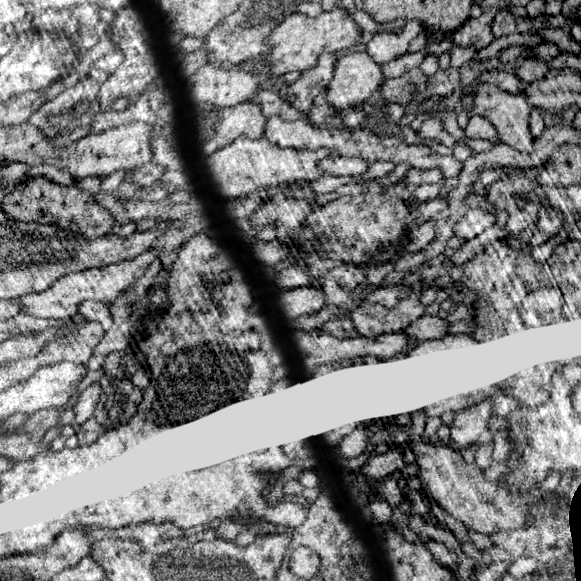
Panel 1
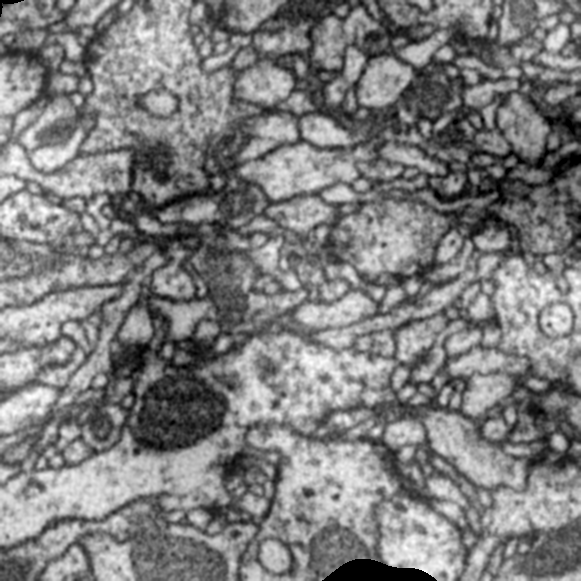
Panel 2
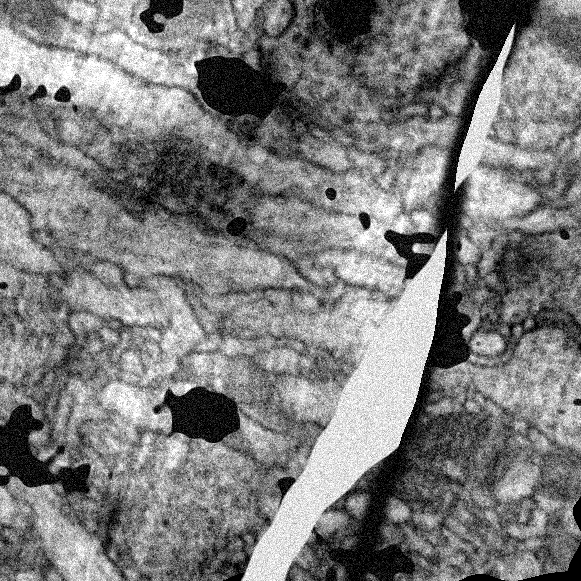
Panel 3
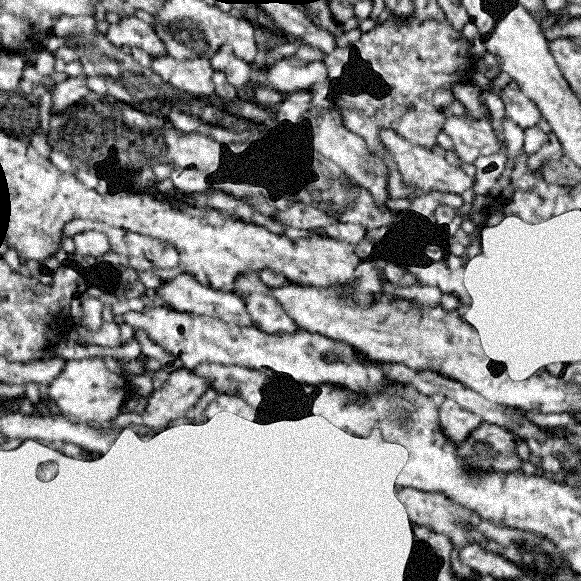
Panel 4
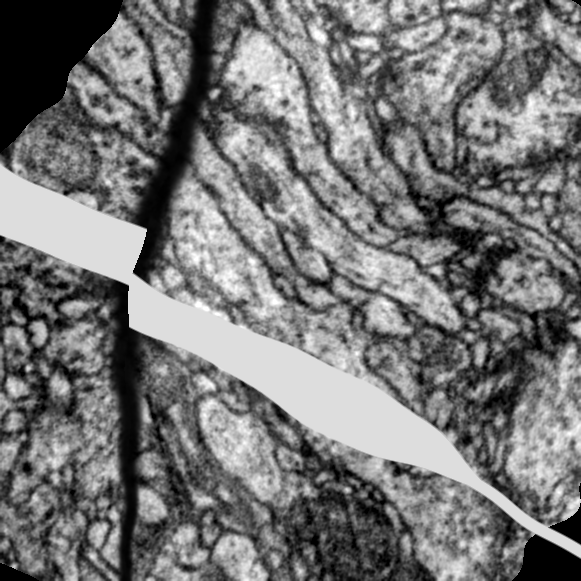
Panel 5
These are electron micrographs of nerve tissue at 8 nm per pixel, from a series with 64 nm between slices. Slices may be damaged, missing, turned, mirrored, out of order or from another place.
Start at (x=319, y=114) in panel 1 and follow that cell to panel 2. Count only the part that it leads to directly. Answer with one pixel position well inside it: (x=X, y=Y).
(x=348, y=106)

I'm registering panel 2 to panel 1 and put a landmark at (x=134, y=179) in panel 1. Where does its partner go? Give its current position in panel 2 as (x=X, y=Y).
(x=113, y=201)

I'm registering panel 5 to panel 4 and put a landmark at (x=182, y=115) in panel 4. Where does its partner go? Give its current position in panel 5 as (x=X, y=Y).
(x=263, y=519)

